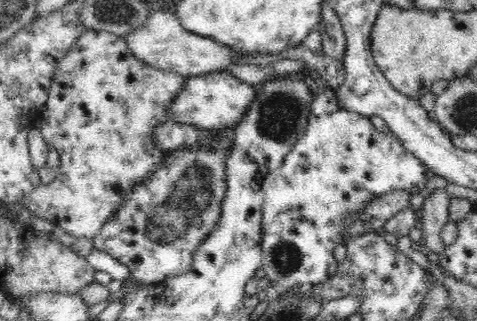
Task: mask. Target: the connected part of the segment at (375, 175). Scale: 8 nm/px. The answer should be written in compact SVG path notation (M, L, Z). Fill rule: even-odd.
M305 71L303 73L303 80L307 82L307 85L312 90L312 93L314 94L314 103L312 106L312 109L309 112L309 123L307 123L307 127L305 127L305 133L301 135L301 139L297 142L297 145L293 147L293 151L285 157L285 162L283 163L283 166L280 168L280 171L277 171L277 174L275 175L275 180L273 180L273 185L269 187L269 190L267 190L267 193L265 193L265 199L263 199L263 209L262 209L262 219L261 219L261 268L265 271L267 278L272 281L272 283L275 283L276 286L278 286L280 289L288 289L294 288L295 286L305 286L307 284L321 284L327 279L331 279L333 275L337 273L338 269L338 262L335 260L335 255L333 254L333 251L335 251L335 247L337 247L339 244L343 242L343 231L345 231L345 221L347 221L347 217L351 215L351 213L359 213L359 211L363 211L363 207L367 205L367 203L371 203L373 199L377 199L377 196L381 197L381 195L385 195L386 193L389 193L391 190L407 190L411 192L412 194L419 193L425 189L425 184L428 181L427 178L427 168L423 166L423 163L421 160L418 159L418 157L415 157L412 153L409 153L405 147L403 147L403 144L400 143L400 140L397 139L396 135L393 135L391 131L389 131L387 134L384 132L379 132L371 122L369 117L365 117L364 115L359 115L358 113L355 113L353 111L347 111L339 102L337 102L337 91L333 90L333 87L330 87L330 85L326 85L328 87L317 87L317 84L315 83L315 80L312 79L311 73L307 73Z

